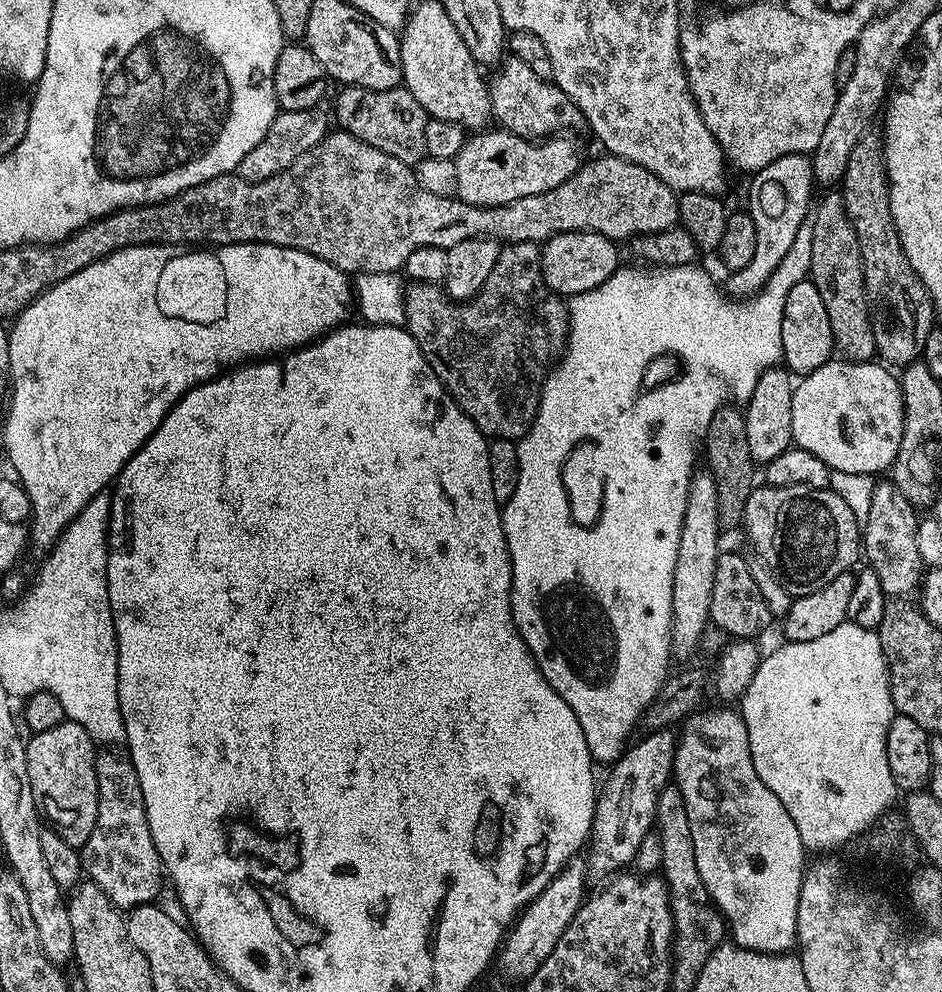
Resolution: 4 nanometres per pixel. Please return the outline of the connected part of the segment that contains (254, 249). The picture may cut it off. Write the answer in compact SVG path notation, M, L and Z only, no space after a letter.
M147 244L147 245L146 245L146 246L134 246L134 247L133 247L133 248L123 248L123 249L122 249L122 250L118 250L118 251L117 251L117 252L115 252L115 253L114 253L114 254L110 254L110 255L109 255L109 256L107 256L107 257L106 257L106 258L102 258L102 259L101 259L101 260L99 260L99 261L98 261L98 262L94 262L94 263L93 263L93 264L91 264L91 265L90 265L90 266L86 266L86 267L85 267L85 268L83 268L83 269L82 269L82 270L78 270L78 274L70 274L70 278L66 278L66 279L65 279L65 280L63 280L63 281L62 281L62 282L58 282L58 283L57 283L57 284L53 284L53 285L52 285L52 287L50 287L50 288L47 288L47 289L46 289L46 291L45 291L45 292L43 292L43 293L41 293L41 295L40 295L40 296L37 296L37 297L36 297L36 299L34 299L34 300L32 300L32 301L31 301L31 302L29 302L29 304L27 304L27 306L26 306L26 307L25 307L25 308L23 308L23 309L22 309L22 311L20 311L20 312L17 312L17 313L16 313L16 315L15 315L15 317L14 317L14 323L16 323L16 325L14 325L14 326L13 326L13 325L11 325L11 327L9 327L9 328L8 328L8 375L7 375L7 379L8 379L8 380L9 380L9 381L11 381L11 380L12 380L12 393L10 393L10 394L9 394L9 396L8 396L8 413L6 413L6 414L5 414L5 416L4 416L4 452L5 452L5 454L6 454L6 455L8 455L8 460L9 460L9 462L10 462L10 463L12 463L12 468L13 468L13 470L14 470L14 471L16 471L16 472L14 472L14 471L12 471L12 472L13 472L13 473L14 473L14 476L15 476L15 479L16 479L16 480L18 480L18 481L19 481L19 483L20 483L20 485L21 485L21 486L22 486L22 487L24 487L24 488L25 488L25 492L26 492L26 494L27 494L27 495L28 495L28 496L29 496L29 501L30 501L30 502L31 502L31 503L32 503L32 510L31 510L31 520L30 520L30 544L31 544L31 547L32 547L32 544L33 544L33 546L34 546L34 547L36 547L36 548L37 548L37 550L38 550L38 551L40 551L40 554L47 554L47 553L49 553L49 552L51 552L51 551L52 551L52 548L53 548L53 547L54 547L54 545L55 545L55 544L56 544L56 542L57 542L57 540L59 540L59 538L60 538L60 534L61 534L61 532L63 532L63 531L64 531L64 529L65 529L65 528L67 528L67 526L68 526L68 523L70 523L70 522L71 522L71 521L72 521L72 519L73 519L73 518L74 518L74 517L76 517L76 516L77 516L77 514L79 514L79 512L81 512L81 510L83 510L83 509L84 509L84 508L85 508L85 506L86 506L86 505L87 505L87 504L89 504L89 502L90 502L90 501L92 501L92 500L93 500L93 498L94 498L94 497L95 497L95 496L97 496L97 494L98 494L98 493L99 493L99 492L103 492L103 491L105 491L105 489L107 489L107 488L108 488L108 487L109 487L109 485L111 485L111 484L112 484L112 483L113 483L113 481L115 481L115 479L116 479L116 477L117 477L117 476L119 476L119 475L120 475L120 471L122 471L122 470L123 470L123 468L124 468L124 467L125 467L125 466L126 466L126 462L127 462L127 461L128 461L128 459L130 459L130 457L132 457L132 455L134 455L134 454L135 454L135 453L136 453L136 451L137 451L137 450L139 450L139 449L140 449L140 446L141 446L141 443L142 443L142 442L143 442L143 441L145 441L145 440L147 440L147 439L148 439L148 437L149 437L149 435L150 435L150 434L151 434L151 433L154 433L154 432L156 432L156 431L157 431L157 430L158 430L158 426L159 426L159 425L160 425L160 424L161 424L161 422L163 422L163 421L164 421L164 419L165 419L165 418L166 418L166 414L167 414L167 413L168 413L168 412L169 412L169 411L170 411L170 410L171 410L171 408L172 408L172 407L173 407L173 406L175 406L175 404L176 404L176 403L177 403L177 402L179 402L179 401L180 401L180 399L182 399L182 397L184 397L184 396L185 396L185 395L186 395L186 394L187 394L187 393L188 393L188 392L189 392L189 391L190 391L190 390L191 390L191 388L196 388L196 387L198 387L198 385L199 385L199 384L205 384L205 383L206 383L206 381L208 381L208 380L214 380L214 379L216 379L216 377L217 377L217 376L219 376L219 375L221 375L221 374L223 374L223 373L225 373L225 372L227 372L227 371L229 371L229 369L231 369L231 368L232 368L232 367L233 367L233 366L239 366L239 365L241 365L241 364L243 364L243 363L245 363L245 362L255 362L255 361L257 361L257 360L263 360L263 359L265 359L265 358L272 358L272 357L275 357L275 356L276 356L276 355L277 355L277 354L287 354L287 353L289 353L289 352L291 352L291 351L293 351L293 350L295 350L295 349L297 349L297 348L302 348L302 347L304 347L304 345L306 345L306 344L311 344L311 343L312 343L312 341L313 341L313 340L315 340L315 339L317 339L317 338L319 338L319 337L321 337L321 336L327 336L327 335L328 335L328 333L329 333L329 332L331 332L331 331L332 331L332 329L334 329L334 328L338 328L338 327L341 327L341 325L343 325L343 324L344 324L344 323L345 323L345 321L347 321L347 320L348 320L348 319L349 319L349 316L348 316L348 308L349 308L349 312L350 312L350 305L351 305L351 304L352 304L352 303L353 303L353 300L354 300L354 288L353 288L353 285L352 285L352 284L351 284L351 283L350 283L350 280L349 280L349 277L348 277L348 276L347 276L347 275L345 275L345 273L343 273L343 272L340 272L340 271L339 271L339 270L337 270L337 268L336 268L336 267L335 267L335 266L334 266L334 265L332 265L332 264L331 264L331 263L330 263L330 262L326 262L326 261L325 261L325 260L323 260L323 259L322 259L322 258L314 258L314 254L306 254L306 253L305 253L305 252L303 252L303 251L302 251L302 250L294 250L294 249L293 249L293 248L283 248L283 247L282 247L282 246L274 246L274 245L273 245L273 244L221 244L221 245L219 245L219 246L192 246L192 247L189 247L189 248L187 248L187 247L184 247L184 246L177 246L177 245L174 245L174 244Z

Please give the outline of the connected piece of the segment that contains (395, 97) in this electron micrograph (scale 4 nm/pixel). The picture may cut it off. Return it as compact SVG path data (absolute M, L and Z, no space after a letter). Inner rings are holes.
M369 88L343 89L344 93L336 100L336 120L343 131L348 132L354 138L398 158L398 162L409 166L415 166L426 156L426 122L430 119L422 106L418 106L418 98L410 94L407 88L391 88L390 90L370 90Z

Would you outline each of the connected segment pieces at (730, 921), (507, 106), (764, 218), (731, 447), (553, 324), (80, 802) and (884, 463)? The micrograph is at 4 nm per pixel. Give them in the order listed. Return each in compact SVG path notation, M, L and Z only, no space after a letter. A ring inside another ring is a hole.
M739 711L732 712L708 712L705 716L700 716L684 732L684 737L679 737L676 746L676 757L672 762L672 771L674 773L674 783L678 790L682 790L684 805L688 811L688 821L690 822L690 838L694 842L694 862L700 875L700 883L703 884L708 892L708 899L716 906L716 911L724 917L724 923L727 931L730 933L731 943L737 948L754 950L755 952L765 952L771 956L788 954L797 947L798 941L796 931L798 930L798 902L800 901L800 891L806 871L804 864L804 855L806 849L802 838L798 834L798 826L794 826L794 818L786 814L786 806L778 802L778 794L758 778L758 770L754 770L754 762L750 754L750 742L746 734L744 719L740 717Z
M509 55L499 65L498 71L500 77L490 84L490 102L495 123L500 123L497 125L503 131L512 132L515 136L548 138L553 134L567 133L572 130L568 128L585 123L576 103L555 82L538 78L538 74L534 74L530 66L518 62L518 58Z
M786 155L760 168L752 177L747 211L754 219L757 241L754 256L744 268L735 269L728 280L726 292L732 298L750 298L772 279L773 272L784 257L791 255L792 243L805 216L810 213L812 188L815 189L812 159L809 155Z
M725 406L718 409L710 422L707 432L702 437L702 448L708 451L707 471L716 479L718 502L720 503L720 523L739 525L741 523L744 507L750 498L754 481L752 481L752 468L754 461L750 454L750 445L746 438L746 422L743 411L736 406Z
M530 242L501 247L490 278L486 278L480 291L467 302L452 300L435 283L412 282L404 289L404 324L408 333L418 342L426 362L444 383L444 388L456 399L456 405L488 438L519 442L526 435L536 417L544 381L566 347L566 304L546 286L540 269L540 249L541 245Z
M70 719L54 726L54 730L29 735L26 740L26 766L36 807L41 817L52 823L49 825L60 835L62 842L70 842L70 846L78 850L83 849L90 838L98 818L97 755L98 748L90 734Z
M833 358L828 363L818 366L808 376L803 377L792 389L792 442L797 448L810 450L814 458L822 458L826 466L838 472L846 474L866 474L875 477L876 472L887 473L896 461L898 450L902 446L902 434L904 433L904 399L900 389L899 379L895 375L891 376L889 369L880 362L853 362L847 358Z

